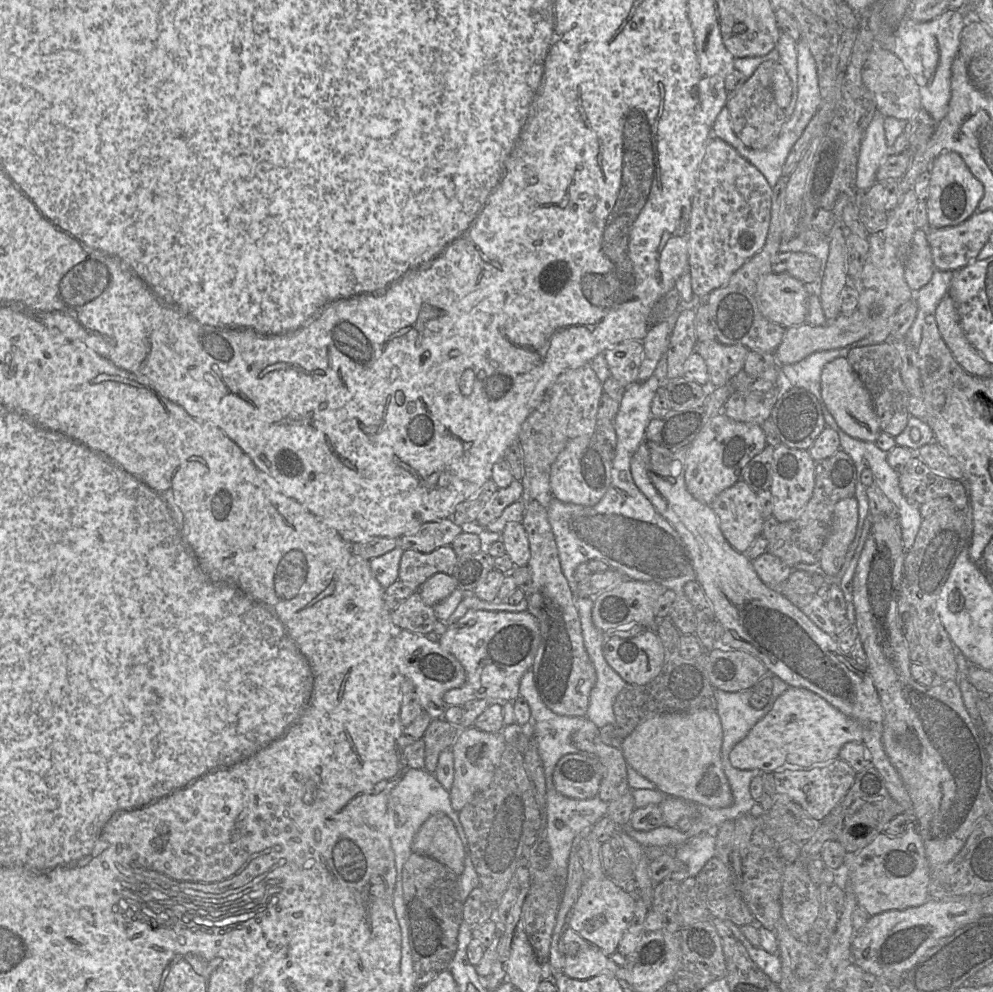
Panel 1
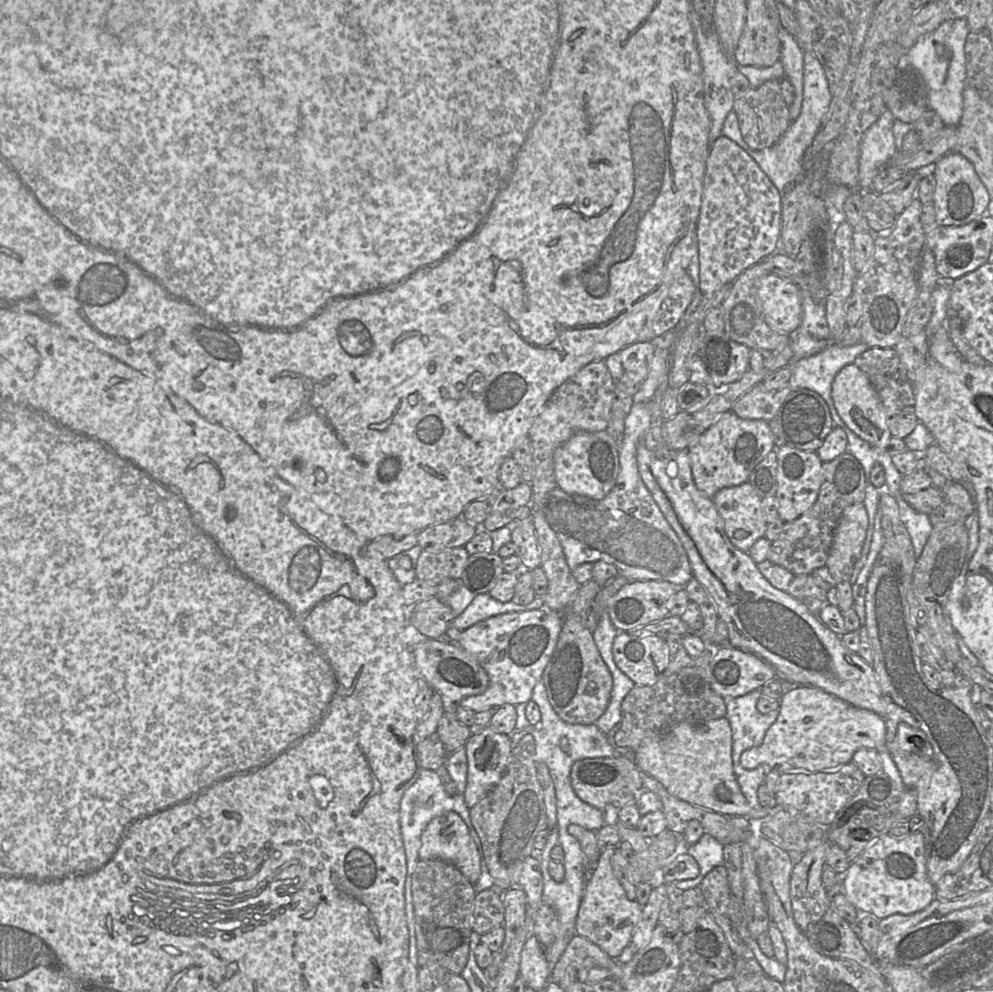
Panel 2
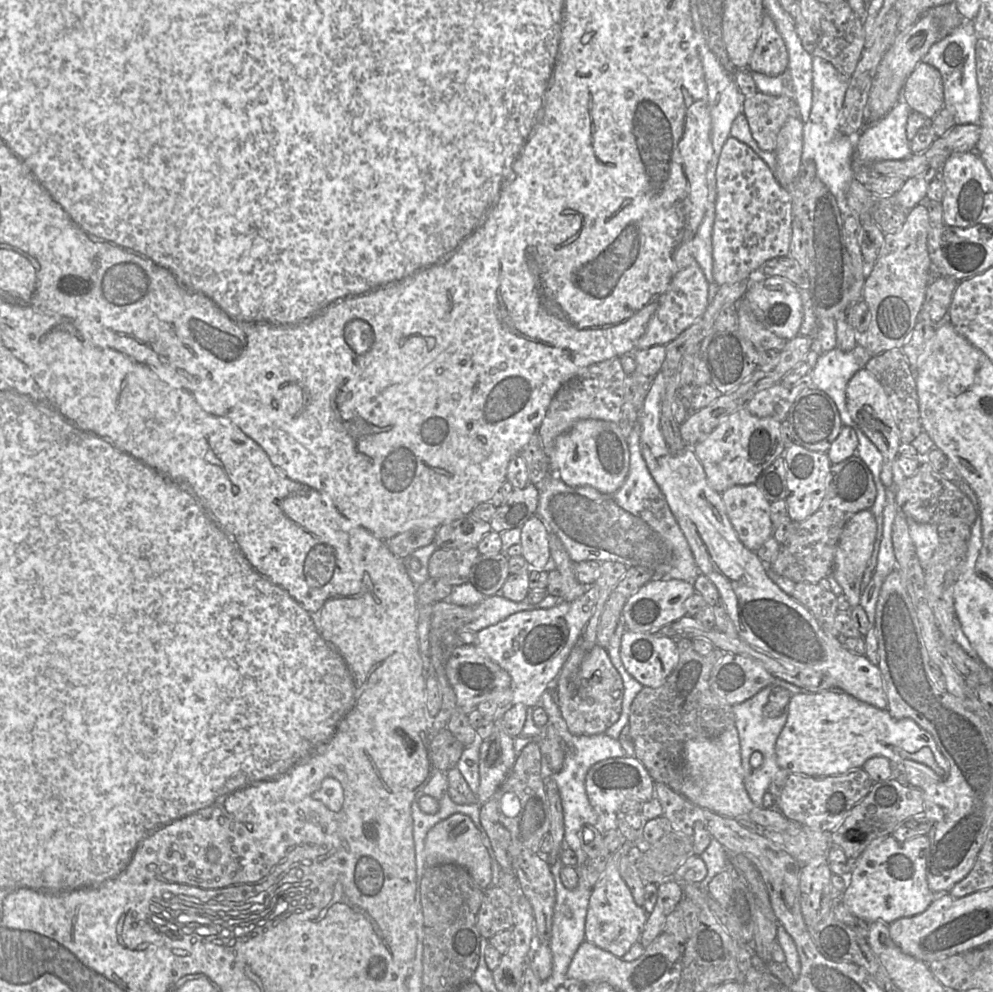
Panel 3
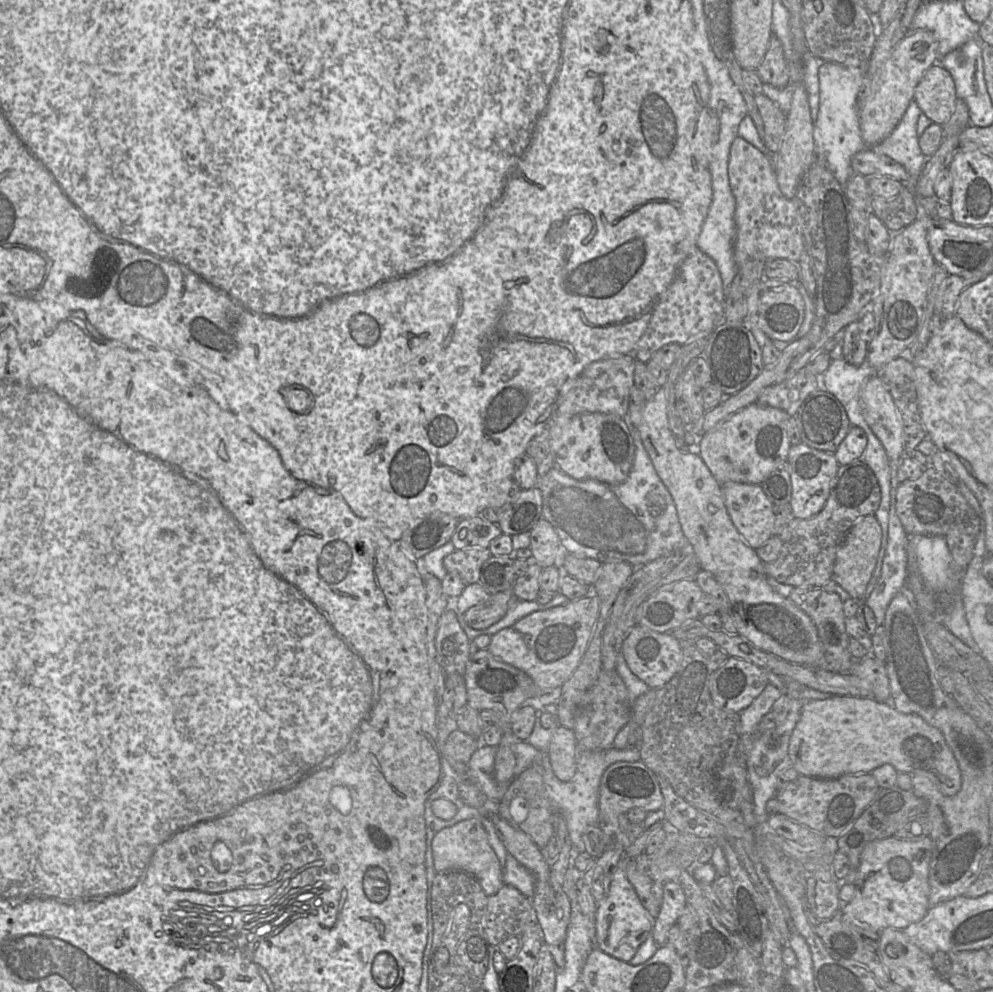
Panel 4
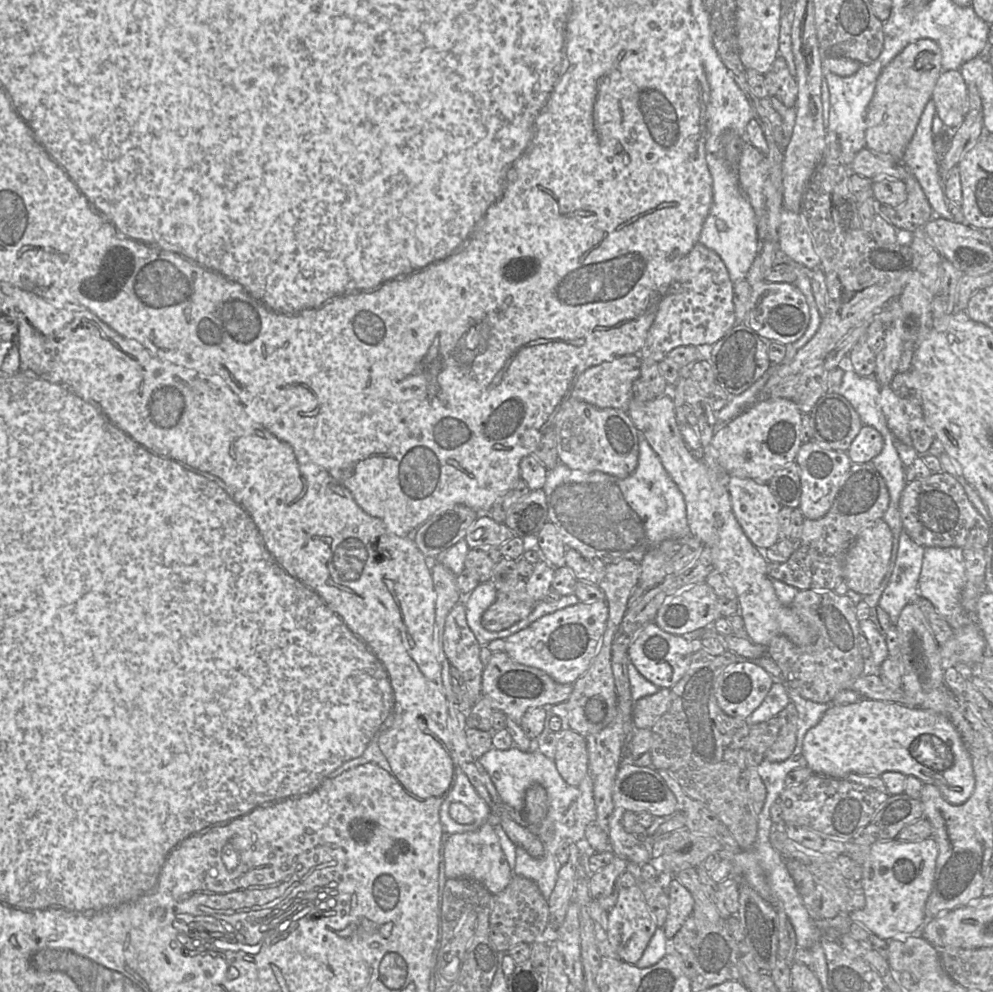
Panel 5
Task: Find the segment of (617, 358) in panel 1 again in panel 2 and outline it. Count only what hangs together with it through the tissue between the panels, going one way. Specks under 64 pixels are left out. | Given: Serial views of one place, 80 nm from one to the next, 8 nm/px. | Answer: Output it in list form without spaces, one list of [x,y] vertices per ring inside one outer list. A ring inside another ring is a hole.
[[[636,342],[624,347],[619,353],[624,375],[621,383],[637,391],[648,375],[649,365],[653,359],[654,346],[651,342]]]

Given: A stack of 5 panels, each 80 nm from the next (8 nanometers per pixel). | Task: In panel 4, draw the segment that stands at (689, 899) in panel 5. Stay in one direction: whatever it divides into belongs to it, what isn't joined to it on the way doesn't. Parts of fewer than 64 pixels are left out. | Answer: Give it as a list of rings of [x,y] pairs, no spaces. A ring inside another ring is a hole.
[[[677,881],[664,882],[660,911],[650,933],[658,945],[667,943],[668,932],[682,915],[685,906],[685,894],[680,884]]]

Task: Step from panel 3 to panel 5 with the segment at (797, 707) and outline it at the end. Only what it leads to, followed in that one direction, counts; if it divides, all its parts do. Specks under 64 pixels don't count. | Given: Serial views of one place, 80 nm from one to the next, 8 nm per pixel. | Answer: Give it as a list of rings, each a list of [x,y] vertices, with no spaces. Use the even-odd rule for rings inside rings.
[[[860,699],[851,704],[832,705],[819,723],[805,734],[801,753],[807,761],[807,768],[816,775],[832,778],[844,778],[851,774],[880,777],[884,772],[895,771],[936,786],[944,799],[953,805],[966,802],[975,787],[970,753],[951,720],[931,710],[894,702]]]

